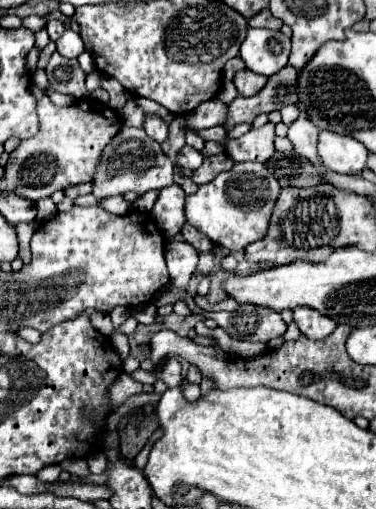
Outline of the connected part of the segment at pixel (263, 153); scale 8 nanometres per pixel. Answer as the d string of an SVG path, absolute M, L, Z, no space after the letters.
M267 122L261 128L251 128L247 134L243 134L241 138L229 138L225 128L207 128L197 132L203 140L209 142L221 142L225 146L225 152L235 160L235 162L267 162L275 148L273 148L273 140L275 140L275 128L271 122Z

